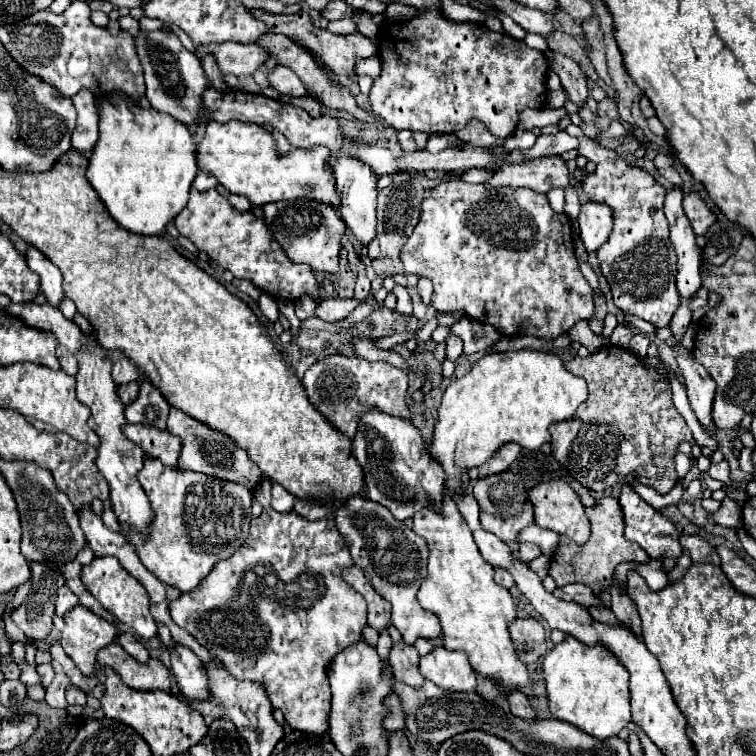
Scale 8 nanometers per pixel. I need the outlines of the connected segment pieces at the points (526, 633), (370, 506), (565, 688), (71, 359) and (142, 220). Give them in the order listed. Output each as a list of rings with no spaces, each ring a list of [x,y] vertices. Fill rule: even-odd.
[[[518,618],[514,620],[514,624],[510,626],[510,634],[518,652],[518,658],[524,664],[536,664],[546,648],[546,636],[544,636],[544,628],[536,618]]]
[[[352,496],[346,504],[338,506],[336,524],[350,548],[354,564],[366,572],[366,578],[374,584],[374,590],[392,604],[392,626],[398,628],[402,640],[410,646],[414,646],[418,638],[436,640],[442,634],[440,622],[432,612],[426,612],[416,598],[426,578],[430,554],[426,540],[416,536],[402,520],[396,520],[388,508],[382,508],[364,496]]]
[[[566,636],[544,658],[550,712],[600,740],[618,734],[630,722],[628,670],[604,646],[586,646],[574,636]]]
[[[60,350],[60,354],[58,354],[58,360],[60,360],[60,366],[62,366],[62,370],[66,372],[66,374],[70,374],[70,376],[74,376],[74,372],[78,370],[78,360],[76,360],[76,356],[74,354],[70,354],[68,350]]]
[[[110,94],[100,102],[100,136],[88,158],[86,178],[98,196],[104,200],[110,216],[130,232],[136,234],[162,234],[164,226],[172,222],[188,202],[192,180],[198,172],[196,166],[196,144],[186,124],[178,122],[170,114],[162,114],[154,108],[144,110],[134,104],[126,94]]]

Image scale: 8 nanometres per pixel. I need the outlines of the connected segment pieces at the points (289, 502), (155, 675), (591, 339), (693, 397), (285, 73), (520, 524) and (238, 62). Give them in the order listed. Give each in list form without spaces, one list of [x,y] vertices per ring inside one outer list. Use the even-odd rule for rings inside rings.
[[[272,484],[272,502],[270,502],[270,506],[276,512],[290,512],[294,502],[296,502],[294,496],[290,496],[280,484]]]
[[[112,642],[102,648],[102,652],[98,652],[98,664],[118,672],[128,688],[166,692],[170,690],[172,676],[162,662],[150,660],[148,664],[140,664],[118,642]]]
[[[583,320],[572,327],[567,334],[573,342],[578,341],[582,346],[586,347],[590,353],[594,353],[602,346],[610,344],[609,340],[604,340],[604,338],[595,335],[590,329],[588,322]]]
[[[678,344],[674,352],[676,352],[680,374],[684,376],[684,384],[688,388],[688,400],[690,400],[692,410],[698,422],[706,430],[714,432],[716,424],[712,420],[712,402],[714,402],[716,384],[710,378],[710,374],[704,368],[700,368],[700,364],[694,364],[694,356],[690,356],[690,350]]]
[[[278,66],[274,68],[274,72],[270,72],[270,86],[284,96],[308,96],[306,86],[286,66]]]
[[[504,470],[500,474],[478,478],[474,484],[474,496],[480,502],[482,526],[508,544],[516,542],[516,536],[520,534],[520,530],[534,522],[532,502],[528,500],[528,492],[524,488],[524,482],[512,470]]]
[[[204,44],[196,48],[196,56],[202,58],[208,50],[218,56],[222,70],[234,76],[252,76],[270,58],[270,52],[260,44]]]

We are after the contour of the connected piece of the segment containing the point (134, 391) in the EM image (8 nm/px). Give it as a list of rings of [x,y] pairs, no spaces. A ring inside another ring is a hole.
[[[130,382],[130,384],[118,386],[118,396],[120,396],[122,404],[130,404],[138,396],[138,384],[136,382]]]

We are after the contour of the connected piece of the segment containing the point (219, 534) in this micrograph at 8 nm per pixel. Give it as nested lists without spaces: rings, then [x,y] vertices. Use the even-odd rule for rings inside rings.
[[[148,456],[138,480],[150,498],[156,518],[148,540],[140,536],[130,536],[128,540],[136,546],[142,564],[166,586],[192,592],[220,560],[230,558],[246,542],[254,502],[246,486],[198,472],[166,468],[160,460]]]

